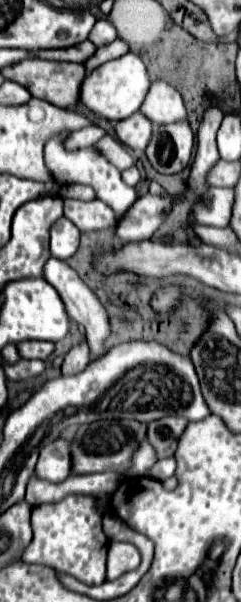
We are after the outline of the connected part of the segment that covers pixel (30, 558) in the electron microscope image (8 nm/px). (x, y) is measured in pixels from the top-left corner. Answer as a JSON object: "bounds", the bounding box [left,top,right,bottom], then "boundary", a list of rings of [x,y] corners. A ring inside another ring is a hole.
{"bounds":[23,494,107,584],"boundary":[[[69,494],[53,504],[39,504],[31,512],[33,540],[23,554],[27,564],[43,564],[57,572],[75,576],[85,584],[105,582],[107,538],[101,528],[101,514],[95,510],[95,500],[85,494]]]}

